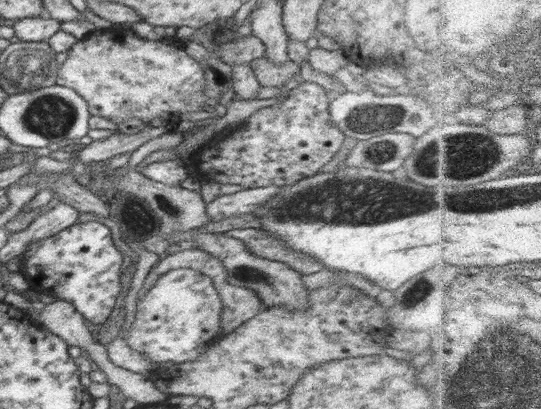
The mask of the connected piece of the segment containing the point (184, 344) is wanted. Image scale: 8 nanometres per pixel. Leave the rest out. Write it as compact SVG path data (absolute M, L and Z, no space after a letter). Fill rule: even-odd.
M188 267L176 268L161 274L156 284L138 299L136 320L125 341L152 363L193 361L220 338L222 309L220 294L209 276Z

